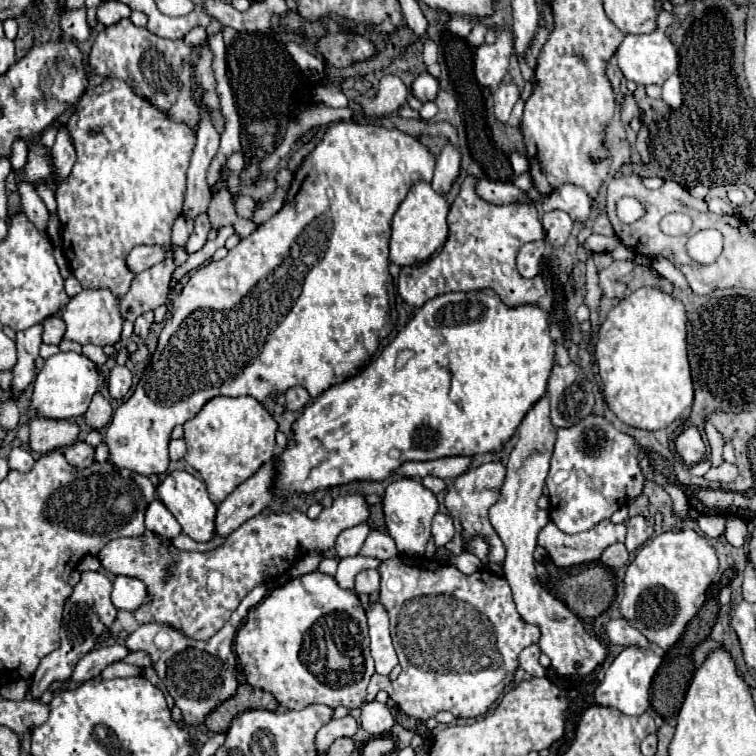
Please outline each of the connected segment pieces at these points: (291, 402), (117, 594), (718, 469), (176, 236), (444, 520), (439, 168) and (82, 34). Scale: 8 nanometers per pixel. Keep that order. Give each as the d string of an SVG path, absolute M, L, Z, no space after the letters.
M294 386L294 388L286 390L286 408L292 412L302 410L308 404L308 400L310 400L310 396L302 386Z
M116 576L114 590L112 590L112 604L116 610L134 612L146 602L146 588L140 580L128 576Z
M722 462L720 466L714 466L706 472L706 480L714 480L714 482L722 482L722 484L728 484L736 478L736 466L734 464L728 464L728 462Z
M178 218L174 222L174 228L172 228L172 244L174 246L186 246L190 234L194 232L194 222L190 218Z
M438 512L432 520L432 540L436 546L444 546L452 540L454 536L454 524L452 524L452 518L448 514L442 514Z
M446 144L436 160L436 170L434 170L434 178L432 178L432 188L438 194L446 194L450 190L450 182L458 176L460 172L460 152L452 146Z
M80 8L80 10L74 10L74 12L62 10L60 26L76 42L84 42L90 36L90 26L86 22L86 8Z

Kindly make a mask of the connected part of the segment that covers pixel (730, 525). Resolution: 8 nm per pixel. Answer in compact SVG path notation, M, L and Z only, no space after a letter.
M730 518L726 520L726 528L724 528L724 536L730 544L734 546L742 546L744 536L746 536L746 524L740 518Z

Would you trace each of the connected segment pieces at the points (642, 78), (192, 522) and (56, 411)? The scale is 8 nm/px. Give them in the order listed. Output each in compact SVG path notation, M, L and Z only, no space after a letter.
M656 30L652 34L628 34L622 40L622 44L618 46L616 56L618 56L618 66L620 66L622 74L626 76L626 80L634 80L636 84L642 84L642 86L650 86L650 84L662 86L672 74L678 72L676 46L660 30Z
M170 472L162 480L162 484L156 488L158 498L164 502L164 506L174 514L178 524L182 526L182 532L190 536L196 542L210 542L214 538L214 518L216 518L216 504L210 500L206 484L188 472Z
M58 352L46 360L44 368L36 376L32 392L32 408L44 418L54 420L82 416L88 410L92 396L104 386L104 382L106 382L104 372L88 356L78 352Z

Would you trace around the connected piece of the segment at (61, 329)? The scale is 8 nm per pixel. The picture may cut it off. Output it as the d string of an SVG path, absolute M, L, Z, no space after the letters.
M50 316L44 320L44 332L42 332L42 342L44 344L60 344L66 332L66 324L62 316Z

